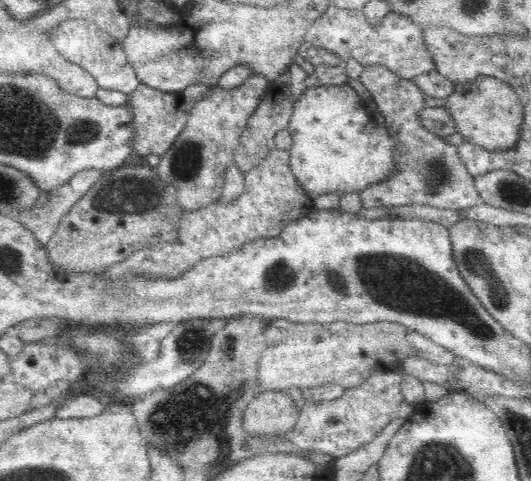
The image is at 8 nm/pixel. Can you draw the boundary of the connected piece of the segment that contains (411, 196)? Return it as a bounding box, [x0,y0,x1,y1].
[360,65,480,210]

